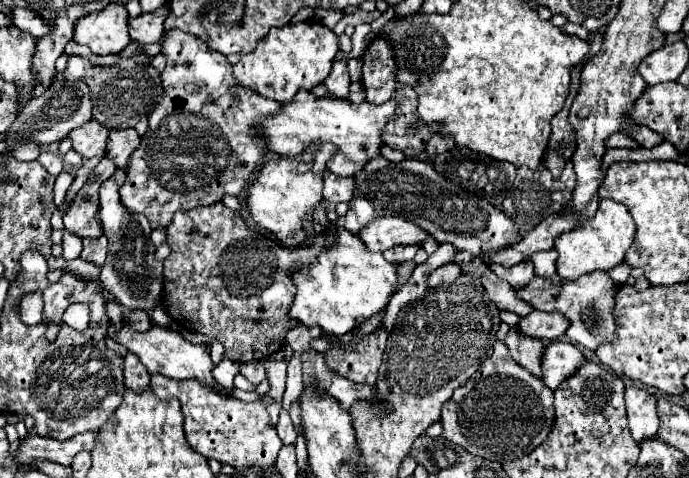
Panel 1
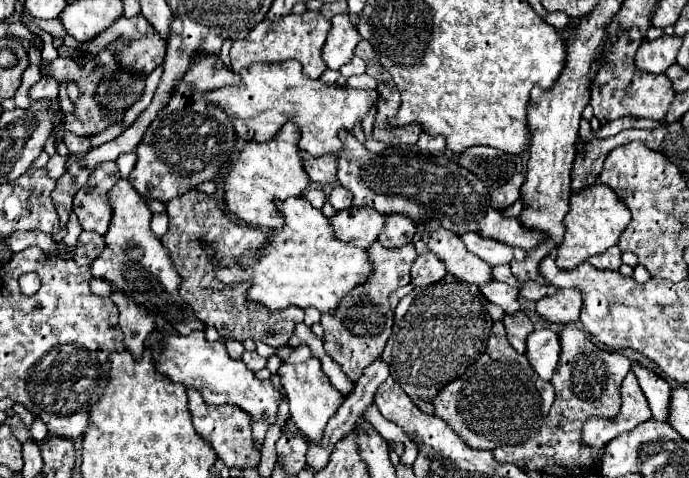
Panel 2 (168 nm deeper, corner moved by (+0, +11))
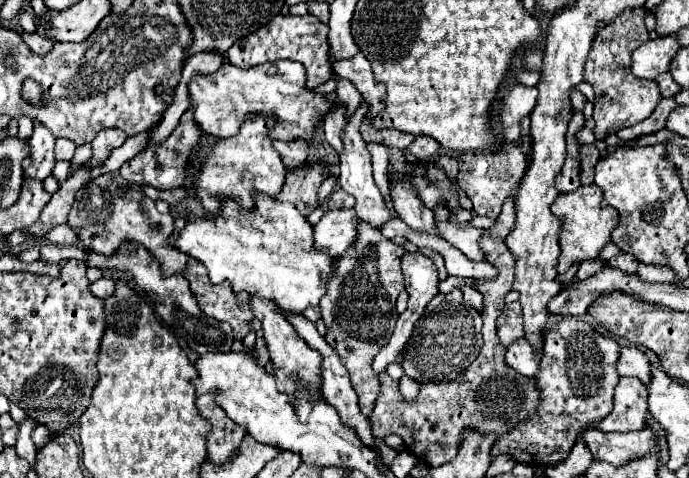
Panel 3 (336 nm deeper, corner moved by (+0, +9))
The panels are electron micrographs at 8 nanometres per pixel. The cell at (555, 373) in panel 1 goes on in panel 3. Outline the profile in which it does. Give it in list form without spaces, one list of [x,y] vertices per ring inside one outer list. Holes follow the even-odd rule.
[[[525,338],[515,340],[511,346],[505,350],[505,364],[511,366],[517,374],[521,376],[535,376],[535,370],[539,370],[539,358],[541,350],[535,350]]]

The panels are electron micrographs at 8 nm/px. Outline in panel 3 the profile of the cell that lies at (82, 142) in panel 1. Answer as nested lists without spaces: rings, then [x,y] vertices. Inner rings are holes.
[[[59,138],[55,144],[55,160],[71,160],[75,152],[75,144],[67,142],[67,138]]]

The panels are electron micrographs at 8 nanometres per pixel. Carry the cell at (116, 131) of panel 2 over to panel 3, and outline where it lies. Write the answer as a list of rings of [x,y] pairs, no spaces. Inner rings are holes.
[[[90,144],[77,147],[71,163],[76,165],[77,167],[81,166],[85,162],[89,161],[91,156],[92,156],[92,148]]]

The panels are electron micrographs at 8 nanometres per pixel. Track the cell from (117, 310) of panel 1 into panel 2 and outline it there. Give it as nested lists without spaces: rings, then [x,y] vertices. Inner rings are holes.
[[[95,278],[95,280],[91,282],[91,288],[93,288],[93,292],[95,292],[97,296],[103,296],[103,298],[109,298],[111,292],[113,292],[111,284],[109,284],[107,280],[101,280],[101,278]]]

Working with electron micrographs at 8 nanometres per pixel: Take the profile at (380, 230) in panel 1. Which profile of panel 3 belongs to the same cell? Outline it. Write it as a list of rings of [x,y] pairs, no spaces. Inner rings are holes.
[[[329,210],[313,226],[313,244],[319,252],[335,258],[355,242],[357,214],[353,210]]]

